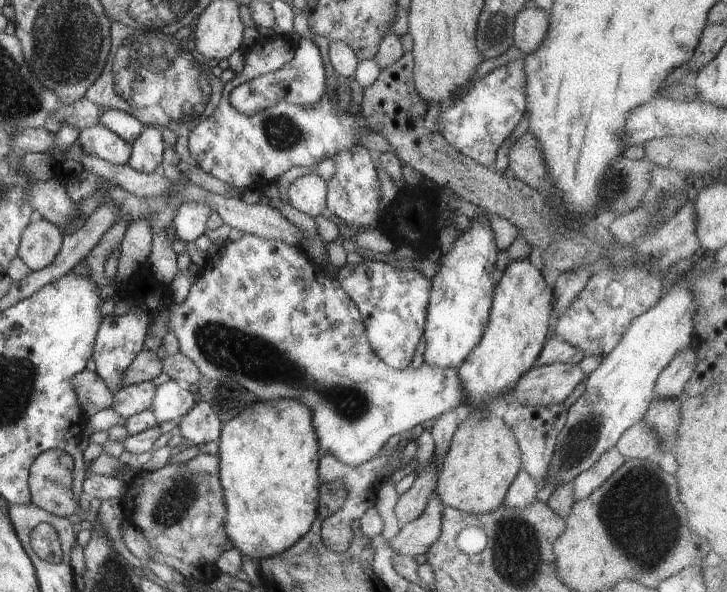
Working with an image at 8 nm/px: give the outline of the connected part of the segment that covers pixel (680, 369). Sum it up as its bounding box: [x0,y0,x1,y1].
[656,343,697,398]

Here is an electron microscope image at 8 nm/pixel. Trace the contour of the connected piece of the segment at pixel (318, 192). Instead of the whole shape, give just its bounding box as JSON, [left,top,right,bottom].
[288,174,328,217]

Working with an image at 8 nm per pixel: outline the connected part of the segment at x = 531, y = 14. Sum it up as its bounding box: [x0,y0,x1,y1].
[513,7,550,55]

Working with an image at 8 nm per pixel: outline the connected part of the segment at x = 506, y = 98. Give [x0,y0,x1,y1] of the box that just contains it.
[437,56,525,168]

